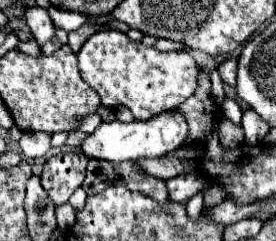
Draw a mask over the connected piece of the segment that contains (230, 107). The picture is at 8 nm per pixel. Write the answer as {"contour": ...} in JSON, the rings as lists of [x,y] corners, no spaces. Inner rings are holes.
{"contour":[[[225,97],[221,105],[222,116],[231,120],[234,124],[241,126],[242,111],[233,99]]]}

